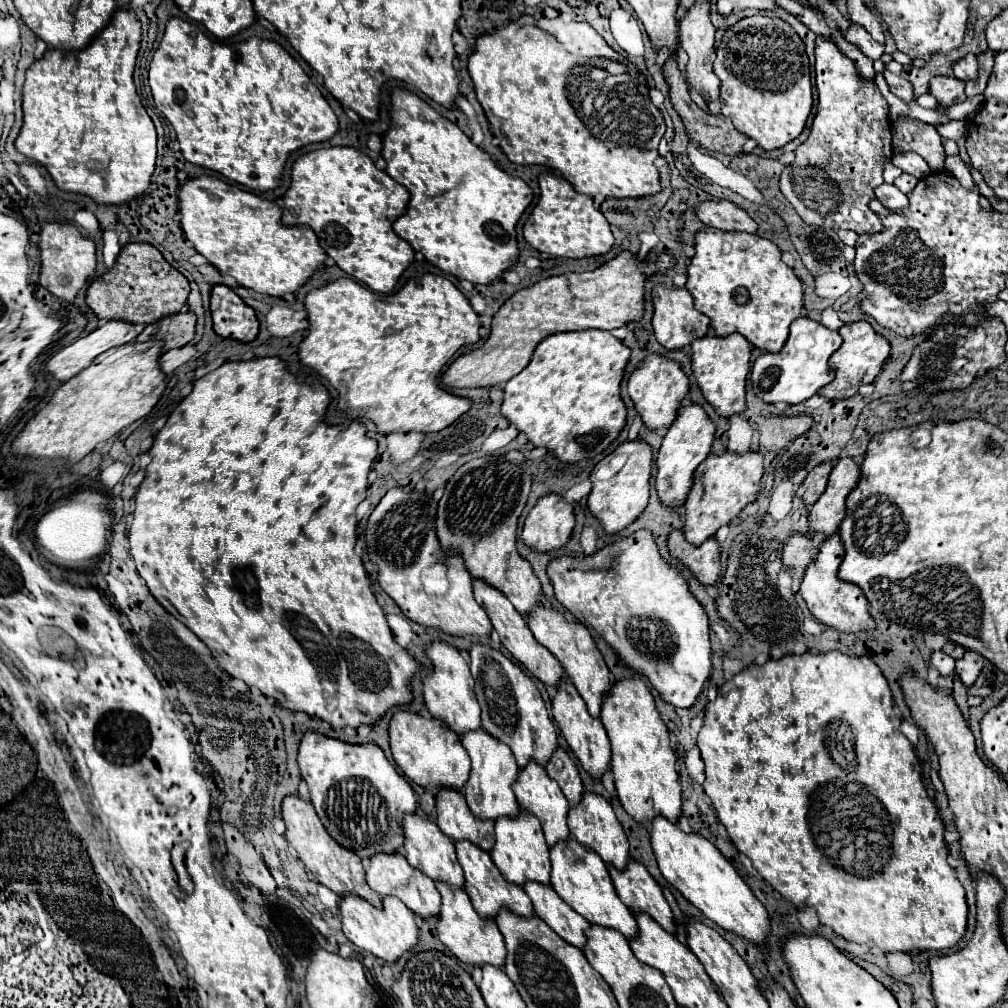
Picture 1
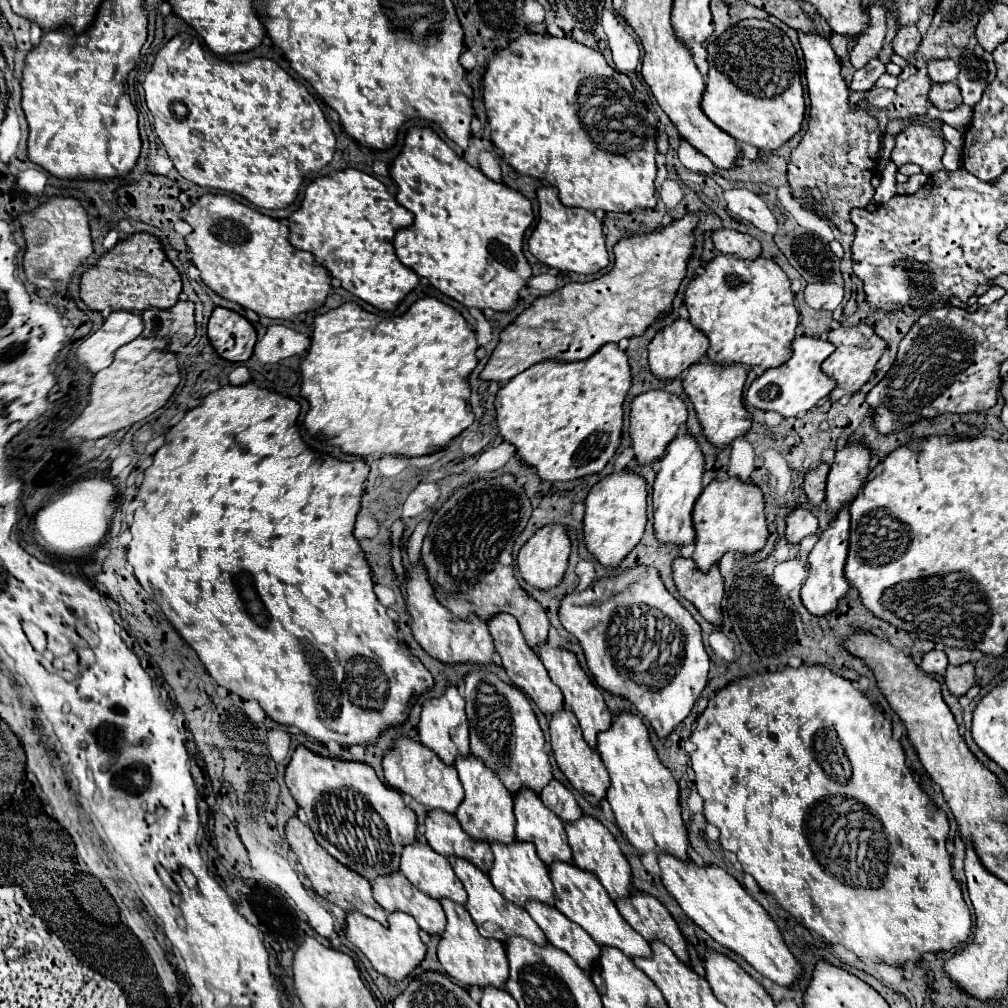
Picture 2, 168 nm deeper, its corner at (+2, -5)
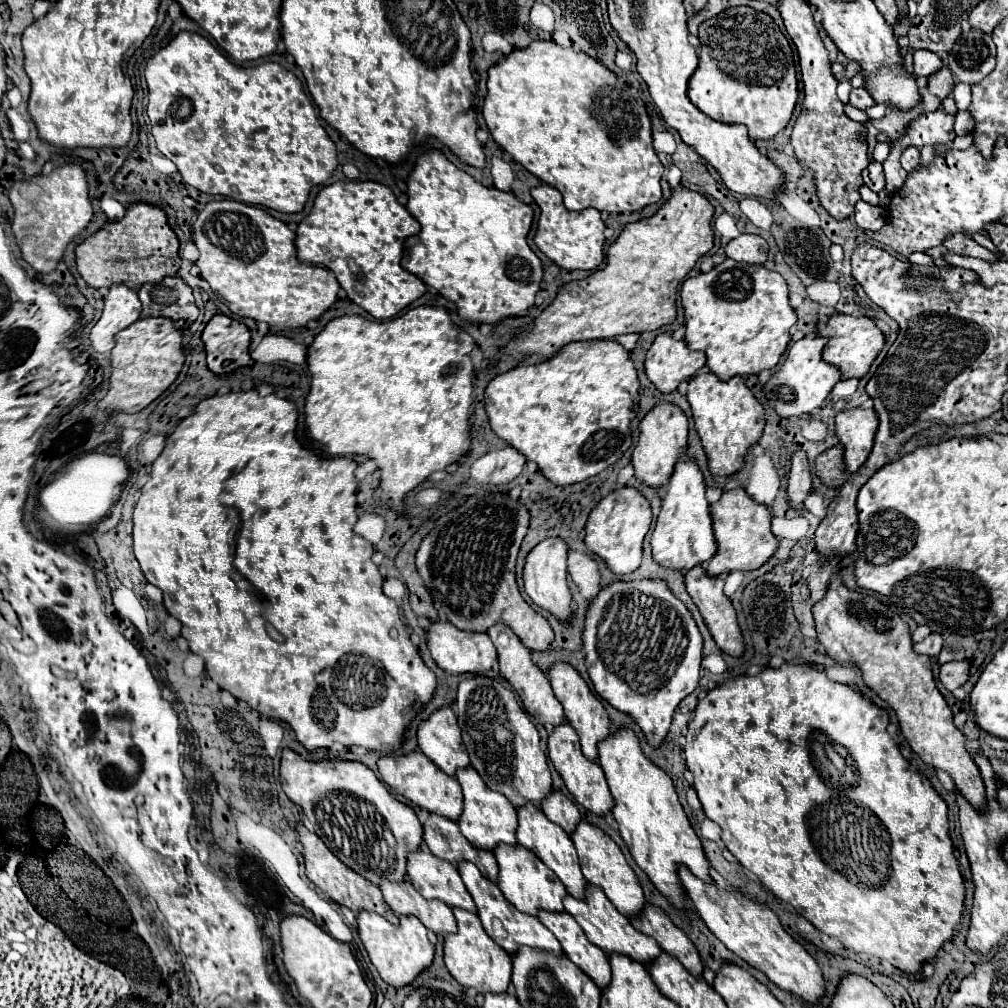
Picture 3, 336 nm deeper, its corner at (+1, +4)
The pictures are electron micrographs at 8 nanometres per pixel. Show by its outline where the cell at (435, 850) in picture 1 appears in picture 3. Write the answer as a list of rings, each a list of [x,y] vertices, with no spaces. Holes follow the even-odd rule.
[[[412,851],[408,855],[408,877],[416,891],[426,899],[440,899],[450,907],[474,913],[474,901],[466,891],[456,865],[436,859],[430,851]]]

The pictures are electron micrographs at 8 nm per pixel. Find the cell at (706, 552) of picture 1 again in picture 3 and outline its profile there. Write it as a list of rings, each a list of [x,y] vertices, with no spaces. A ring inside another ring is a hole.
[[[698,565],[698,567],[692,567],[690,571],[686,571],[684,581],[686,581],[686,589],[688,589],[692,601],[694,601],[696,607],[700,609],[700,613],[702,613],[702,617],[704,617],[704,621],[706,621],[706,625],[708,625],[712,637],[714,637],[714,641],[718,643],[718,647],[720,647],[724,653],[732,655],[732,657],[740,657],[742,651],[744,651],[744,641],[742,641],[742,635],[740,635],[740,629],[738,629],[736,611],[734,611],[730,599],[728,599],[728,597],[724,595],[724,591],[722,591],[722,589],[724,589],[724,579],[722,579],[722,577],[714,579],[714,577],[706,575],[704,567]]]

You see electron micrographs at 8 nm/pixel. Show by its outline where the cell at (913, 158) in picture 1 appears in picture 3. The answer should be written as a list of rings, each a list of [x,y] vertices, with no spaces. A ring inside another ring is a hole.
[[[906,147],[906,151],[900,157],[900,163],[906,171],[914,171],[914,167],[918,165],[918,157],[920,157],[920,151],[916,147]]]

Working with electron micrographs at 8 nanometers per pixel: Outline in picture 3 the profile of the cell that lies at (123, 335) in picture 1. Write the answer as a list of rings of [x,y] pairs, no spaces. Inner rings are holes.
[[[114,285],[110,287],[108,295],[104,297],[104,311],[100,321],[90,331],[90,341],[94,343],[94,351],[98,353],[110,353],[114,343],[114,337],[124,327],[136,323],[140,319],[142,305],[134,289],[126,285]]]

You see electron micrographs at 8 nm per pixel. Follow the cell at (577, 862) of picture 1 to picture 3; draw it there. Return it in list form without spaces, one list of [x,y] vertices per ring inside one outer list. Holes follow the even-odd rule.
[[[588,883],[582,899],[574,899],[572,895],[566,895],[564,897],[564,909],[578,921],[578,925],[584,929],[586,937],[590,939],[590,943],[602,947],[606,953],[624,953],[624,955],[628,955],[634,961],[640,961],[644,965],[648,965],[652,959],[656,959],[662,953],[660,945],[652,937],[636,931],[630,925],[630,919],[624,917],[610,903],[610,899],[606,899],[606,893],[600,887],[594,887],[594,885]]]

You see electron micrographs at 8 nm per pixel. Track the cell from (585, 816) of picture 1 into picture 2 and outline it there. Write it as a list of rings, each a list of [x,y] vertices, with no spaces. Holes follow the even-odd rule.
[[[583,816],[581,820],[575,820],[573,824],[565,824],[565,830],[569,836],[569,846],[573,850],[575,866],[585,872],[595,874],[599,878],[599,882],[605,886],[611,900],[631,896],[631,890],[633,890],[631,868],[629,868],[629,862],[625,860],[625,856],[621,854],[619,844],[611,836],[611,832],[599,820],[591,818],[591,816]]]

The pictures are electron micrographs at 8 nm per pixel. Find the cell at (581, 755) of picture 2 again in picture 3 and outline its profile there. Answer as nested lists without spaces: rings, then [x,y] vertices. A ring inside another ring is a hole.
[[[564,721],[562,725],[554,727],[554,731],[550,733],[550,739],[548,739],[548,757],[550,757],[550,761],[554,763],[556,771],[562,775],[562,779],[564,779],[568,791],[574,795],[574,799],[580,805],[584,805],[588,811],[592,811],[596,815],[604,815],[614,805],[612,793],[608,789],[606,777],[604,777],[604,771],[602,771],[602,767],[596,761],[586,759],[580,751],[582,749],[580,749],[578,733],[570,727],[570,723]]]

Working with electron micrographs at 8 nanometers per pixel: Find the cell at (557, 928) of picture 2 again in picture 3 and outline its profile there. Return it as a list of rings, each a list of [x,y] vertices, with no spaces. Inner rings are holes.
[[[538,911],[538,919],[556,935],[562,945],[562,951],[568,955],[572,963],[576,963],[598,987],[606,987],[610,983],[610,963],[606,953],[592,945],[584,935],[582,927],[576,919],[566,911]]]

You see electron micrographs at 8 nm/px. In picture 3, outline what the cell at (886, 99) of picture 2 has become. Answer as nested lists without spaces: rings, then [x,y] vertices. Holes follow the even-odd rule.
[[[858,87],[858,89],[852,89],[850,93],[850,103],[858,109],[866,109],[870,105],[874,105],[874,99],[870,95],[870,91],[866,87]]]

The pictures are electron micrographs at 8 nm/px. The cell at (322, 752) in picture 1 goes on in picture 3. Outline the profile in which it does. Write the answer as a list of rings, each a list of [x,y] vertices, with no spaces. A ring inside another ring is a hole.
[[[292,749],[282,751],[280,783],[284,793],[302,807],[304,815],[314,825],[314,833],[328,845],[328,849],[350,869],[360,873],[372,883],[382,879],[402,881],[406,875],[406,853],[416,851],[422,843],[422,825],[414,809],[400,803],[384,783],[374,775],[374,771],[358,761],[326,759],[308,761]],[[330,793],[350,793],[350,795],[330,795]],[[328,795],[328,797],[326,797]],[[326,797],[326,799],[324,799]],[[360,797],[360,799],[354,799]],[[362,799],[370,803],[362,803]],[[322,801],[322,803],[320,803]],[[318,805],[318,811],[314,811]],[[380,813],[380,815],[378,815]],[[316,815],[318,819],[316,819]],[[394,863],[394,867],[390,867]]]

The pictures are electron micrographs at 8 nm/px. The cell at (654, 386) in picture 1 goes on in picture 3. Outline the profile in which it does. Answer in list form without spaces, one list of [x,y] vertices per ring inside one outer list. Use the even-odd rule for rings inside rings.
[[[668,401],[654,405],[646,417],[638,425],[638,445],[632,451],[632,465],[636,469],[636,477],[642,479],[650,487],[662,487],[674,471],[674,465],[682,453],[682,447],[688,441],[688,421],[684,411]]]

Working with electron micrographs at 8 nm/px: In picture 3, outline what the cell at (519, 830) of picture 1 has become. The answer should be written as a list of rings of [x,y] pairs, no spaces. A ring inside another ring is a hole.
[[[500,843],[494,849],[498,867],[500,867],[500,875],[498,875],[498,887],[504,893],[504,897],[518,909],[524,911],[528,915],[536,915],[538,909],[546,909],[546,911],[564,911],[562,907],[562,899],[566,895],[566,887],[562,885],[562,881],[532,853],[526,851],[526,847],[518,847],[518,845],[504,845]]]

